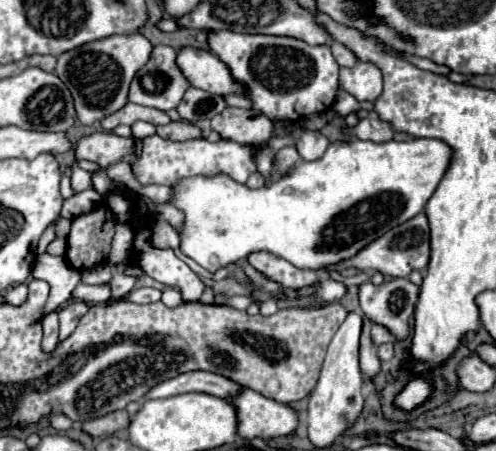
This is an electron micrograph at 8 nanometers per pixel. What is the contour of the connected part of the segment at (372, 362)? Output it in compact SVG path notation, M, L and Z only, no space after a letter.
M363 319L363 331L361 331L361 349L359 349L359 363L363 377L369 381L375 373L379 373L379 357L377 357L377 345L371 341L371 321Z

